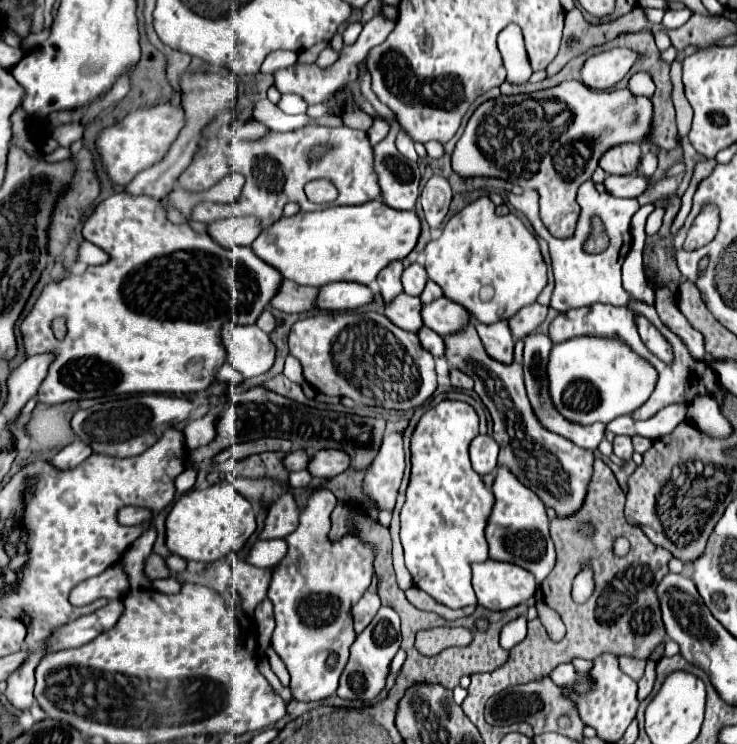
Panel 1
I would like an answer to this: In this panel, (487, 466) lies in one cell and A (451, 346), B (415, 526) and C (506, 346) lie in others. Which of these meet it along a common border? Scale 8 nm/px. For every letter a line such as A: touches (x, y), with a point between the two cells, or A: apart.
A: touches (498, 447)
B: touches (470, 460)
C: apart

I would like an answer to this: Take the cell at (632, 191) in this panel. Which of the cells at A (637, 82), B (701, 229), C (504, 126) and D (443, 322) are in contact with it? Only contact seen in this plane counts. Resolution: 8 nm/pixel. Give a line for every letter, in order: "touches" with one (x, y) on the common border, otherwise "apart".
A: apart
B: apart
C: touches (622, 174)
D: apart

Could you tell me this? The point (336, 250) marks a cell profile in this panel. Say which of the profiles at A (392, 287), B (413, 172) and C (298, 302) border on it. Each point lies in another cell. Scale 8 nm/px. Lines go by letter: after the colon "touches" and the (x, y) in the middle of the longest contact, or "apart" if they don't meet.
A: touches (385, 267)
B: touches (393, 207)
C: touches (301, 283)

